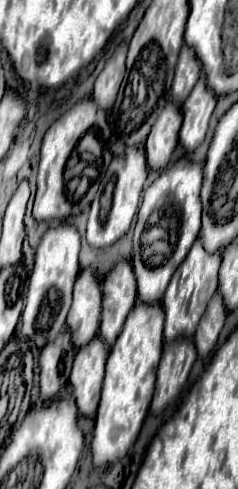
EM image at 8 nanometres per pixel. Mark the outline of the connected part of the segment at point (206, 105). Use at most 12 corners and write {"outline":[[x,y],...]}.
{"outline":[[200,78],[180,108],[180,144],[202,144],[216,94]]}

